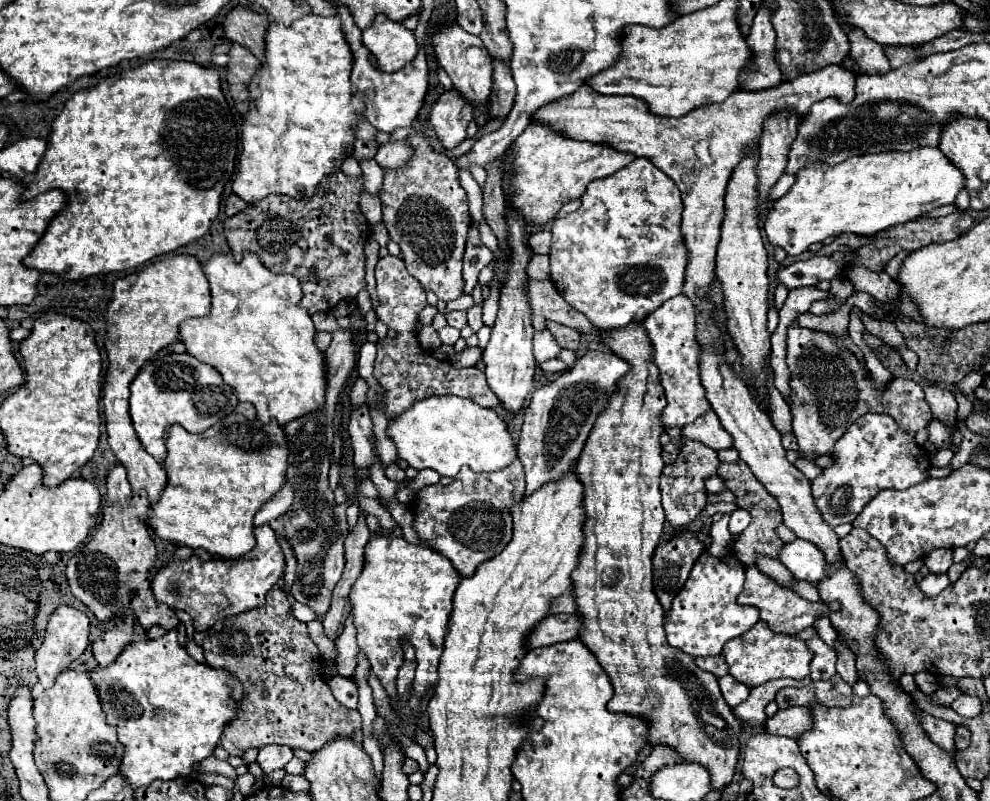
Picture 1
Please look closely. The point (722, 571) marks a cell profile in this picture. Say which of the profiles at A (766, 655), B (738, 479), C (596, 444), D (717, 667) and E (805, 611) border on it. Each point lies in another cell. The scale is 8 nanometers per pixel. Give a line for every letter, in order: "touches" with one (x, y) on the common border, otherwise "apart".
A: touches (739, 635)
B: touches (737, 557)
C: touches (670, 644)
D: touches (708, 656)
E: touches (741, 592)

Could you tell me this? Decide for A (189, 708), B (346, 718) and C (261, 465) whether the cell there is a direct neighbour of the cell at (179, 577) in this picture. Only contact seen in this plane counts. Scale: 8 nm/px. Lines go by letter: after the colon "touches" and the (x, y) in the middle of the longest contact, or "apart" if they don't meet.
A: apart
B: touches (242, 612)
C: touches (244, 554)

